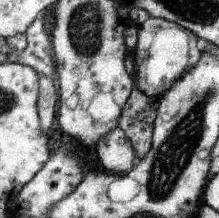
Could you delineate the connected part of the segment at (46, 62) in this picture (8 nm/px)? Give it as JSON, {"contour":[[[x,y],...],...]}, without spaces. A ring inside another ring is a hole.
{"contour":[[[42,16],[32,22],[32,27],[28,27],[25,35],[27,46],[18,55],[18,63],[29,65],[42,75],[48,75],[50,79],[54,79],[56,69],[54,69],[51,35],[44,27]]]}

